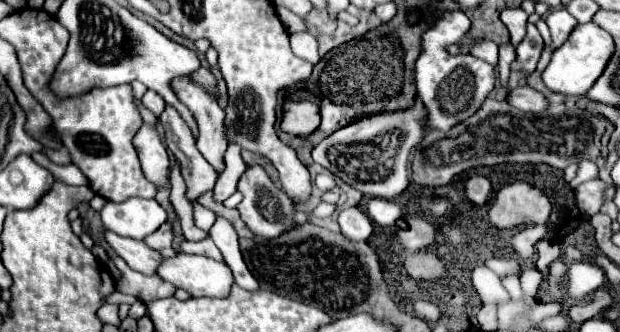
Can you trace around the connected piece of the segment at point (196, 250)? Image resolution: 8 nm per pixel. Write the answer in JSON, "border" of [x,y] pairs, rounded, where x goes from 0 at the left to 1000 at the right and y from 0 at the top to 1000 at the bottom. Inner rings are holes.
{"border":[[[340,714],[327,720],[327,726],[321,726],[321,732],[298,726],[290,738],[289,753],[290,762],[331,768],[331,774],[350,780],[350,786],[360,780],[360,774],[356,774],[356,756],[347,744],[347,732],[340,726]]]}

